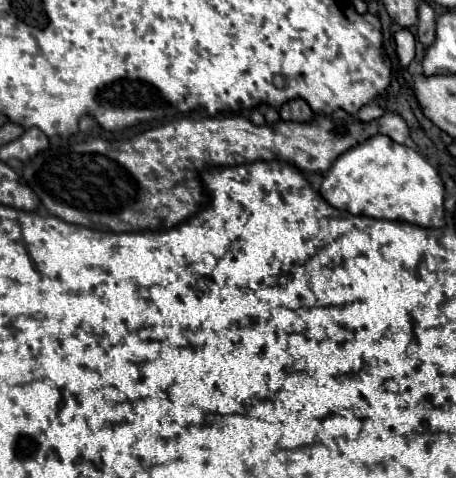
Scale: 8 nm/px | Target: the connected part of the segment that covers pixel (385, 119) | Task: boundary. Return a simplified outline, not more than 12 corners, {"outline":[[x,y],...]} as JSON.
{"outline":[[397,113],[377,119],[377,129],[401,145],[409,127]]}

